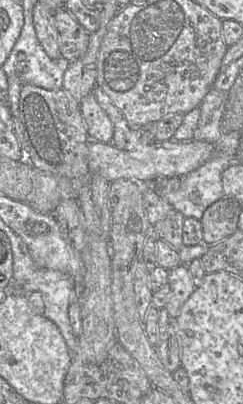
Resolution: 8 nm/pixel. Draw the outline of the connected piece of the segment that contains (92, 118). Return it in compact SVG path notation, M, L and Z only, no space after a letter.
M93 92L79 101L79 107L87 126L89 138L102 143L111 143L114 134L113 124L96 101Z

